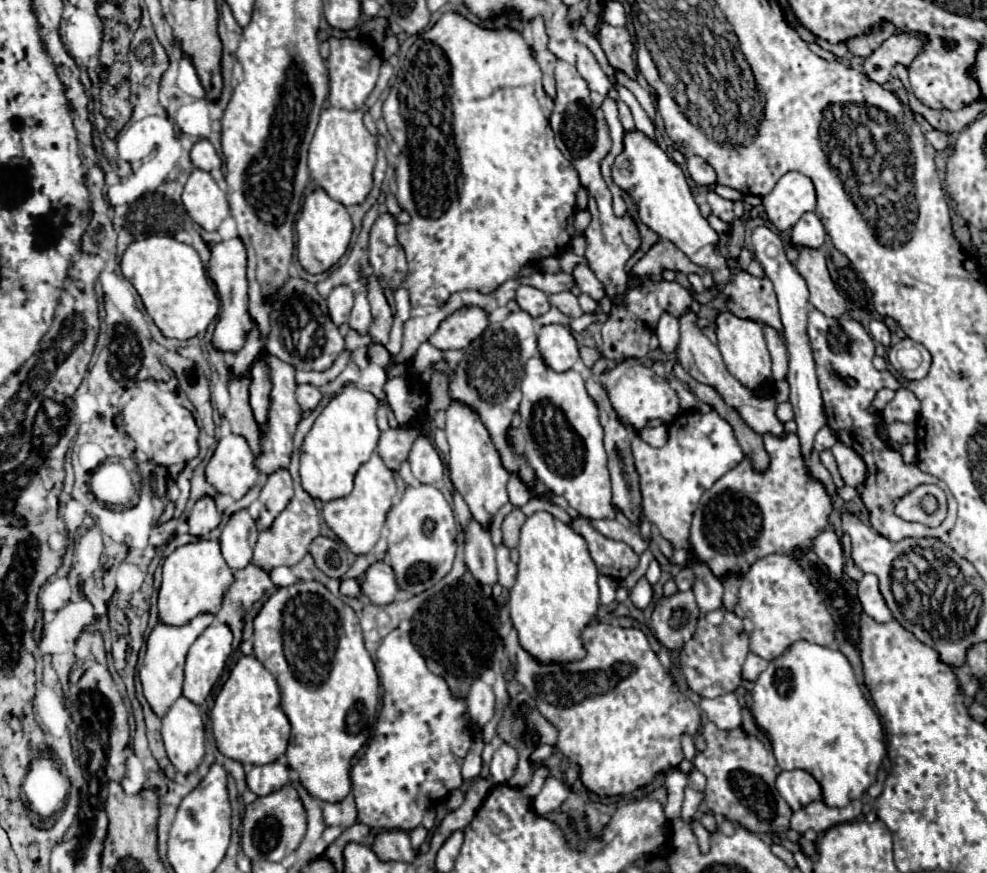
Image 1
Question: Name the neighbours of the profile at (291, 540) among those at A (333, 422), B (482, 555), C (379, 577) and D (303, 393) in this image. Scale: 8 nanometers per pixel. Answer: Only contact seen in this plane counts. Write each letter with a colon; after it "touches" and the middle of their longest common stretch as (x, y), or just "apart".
A: touches (299, 457)
B: apart
C: apart
D: touches (315, 407)

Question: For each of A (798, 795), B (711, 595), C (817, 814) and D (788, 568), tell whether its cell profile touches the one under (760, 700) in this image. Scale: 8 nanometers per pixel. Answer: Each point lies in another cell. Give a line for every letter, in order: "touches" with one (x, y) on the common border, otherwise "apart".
A: touches (810, 775)
B: apart
C: touches (842, 806)
D: touches (793, 643)

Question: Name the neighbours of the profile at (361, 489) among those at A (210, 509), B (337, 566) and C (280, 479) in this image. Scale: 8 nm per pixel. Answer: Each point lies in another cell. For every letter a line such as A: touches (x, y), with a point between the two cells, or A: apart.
A: apart
B: touches (343, 544)
C: apart

